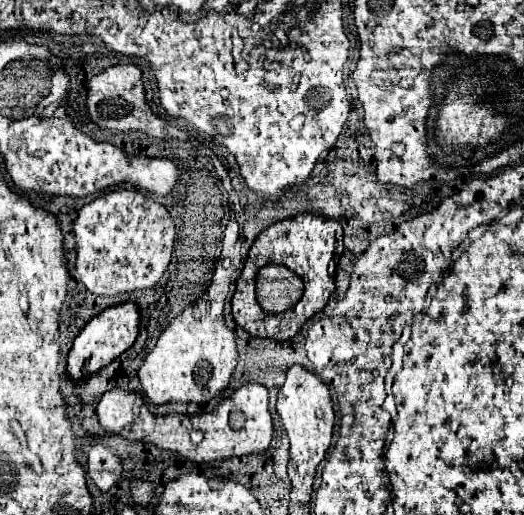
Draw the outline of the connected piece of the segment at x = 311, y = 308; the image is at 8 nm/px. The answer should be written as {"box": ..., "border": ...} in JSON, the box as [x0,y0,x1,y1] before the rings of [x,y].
{"box":[248,212,344,340],"border":[[[314,212],[296,214],[292,218],[286,218],[286,220],[280,220],[276,224],[268,226],[264,232],[260,232],[260,236],[254,240],[254,244],[248,252],[248,254],[260,254],[260,268],[270,262],[286,264],[290,270],[294,270],[304,280],[304,296],[292,310],[286,310],[282,314],[264,314],[262,312],[260,336],[274,338],[274,340],[288,340],[288,338],[296,336],[296,332],[302,328],[302,324],[310,316],[314,316],[318,310],[322,310],[326,306],[328,300],[324,300],[324,292],[328,292],[328,296],[334,292],[332,264],[338,262],[338,258],[342,256],[342,250],[344,250],[342,248],[342,226],[338,224],[338,220],[330,220],[330,218],[326,218],[322,214],[314,214]]]}

